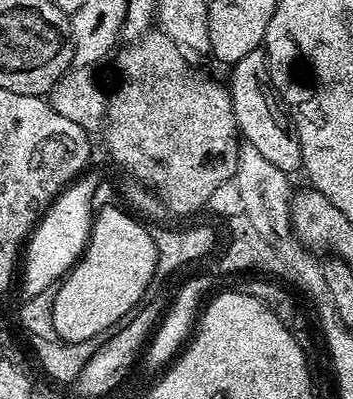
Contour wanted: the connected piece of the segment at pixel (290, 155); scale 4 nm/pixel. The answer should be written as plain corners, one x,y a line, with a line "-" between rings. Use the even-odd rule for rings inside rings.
262,48
249,51
245,59
230,66
229,73
231,73
229,92
233,103
233,115
237,119
242,140
257,147
257,151
281,172
288,175
295,175
295,172
298,174
303,164
299,137
295,134
295,126
279,94
271,86
266,52

